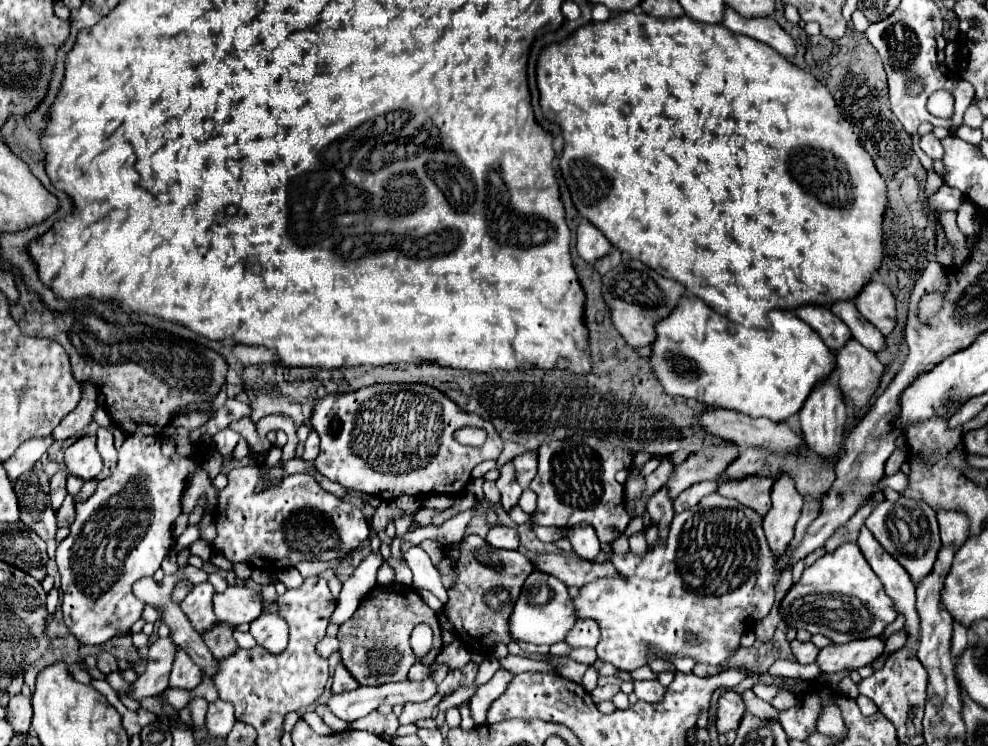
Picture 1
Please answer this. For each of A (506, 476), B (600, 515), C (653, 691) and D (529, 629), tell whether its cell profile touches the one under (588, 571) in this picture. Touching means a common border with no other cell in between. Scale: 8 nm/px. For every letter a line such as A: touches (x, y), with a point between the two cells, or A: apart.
A: apart
B: apart
C: apart
D: touches (552, 575)

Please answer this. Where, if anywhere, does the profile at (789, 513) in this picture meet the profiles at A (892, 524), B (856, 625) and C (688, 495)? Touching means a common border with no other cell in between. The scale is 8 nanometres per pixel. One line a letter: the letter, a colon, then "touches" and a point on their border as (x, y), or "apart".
A: apart
B: apart
C: apart

